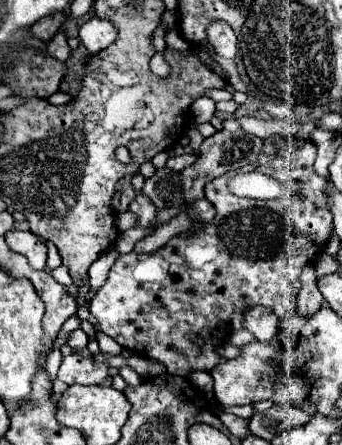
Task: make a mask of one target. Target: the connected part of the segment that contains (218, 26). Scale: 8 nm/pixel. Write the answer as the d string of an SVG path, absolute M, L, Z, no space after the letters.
M222 21L210 23L210 27L206 29L206 35L208 35L208 43L214 47L216 55L234 59L234 55L238 51L238 37L228 23L222 23Z

